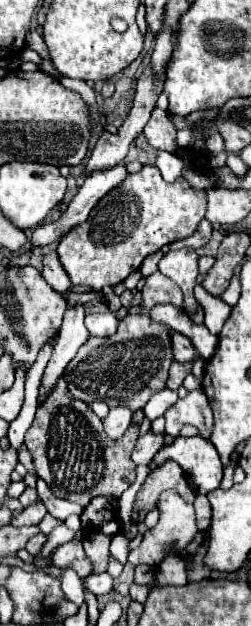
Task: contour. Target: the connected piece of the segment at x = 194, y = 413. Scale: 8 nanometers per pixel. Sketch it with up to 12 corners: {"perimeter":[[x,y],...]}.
{"perimeter":[[201,389],[187,393],[163,417],[177,437],[189,423],[209,439],[213,415]]}

